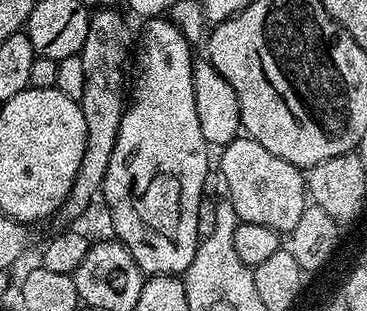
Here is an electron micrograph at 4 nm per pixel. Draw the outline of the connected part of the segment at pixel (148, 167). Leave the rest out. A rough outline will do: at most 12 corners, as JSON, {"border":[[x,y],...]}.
{"border":[[169,18],[138,36],[136,89],[102,189],[148,276],[202,237],[210,145],[193,45]]}

